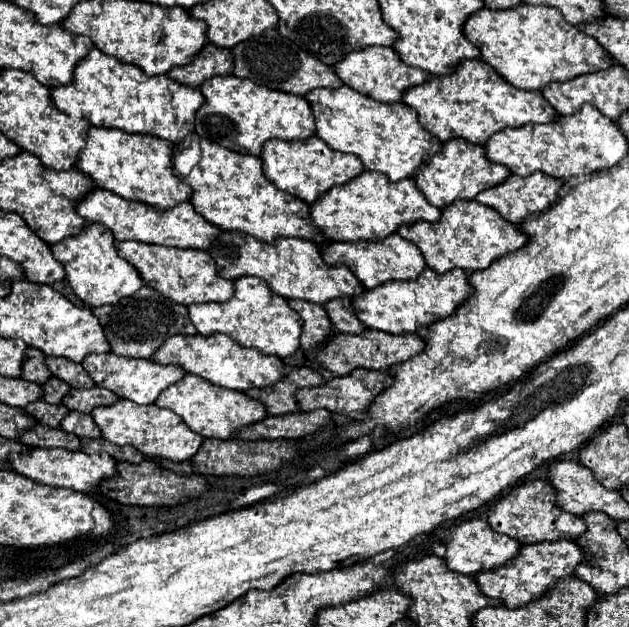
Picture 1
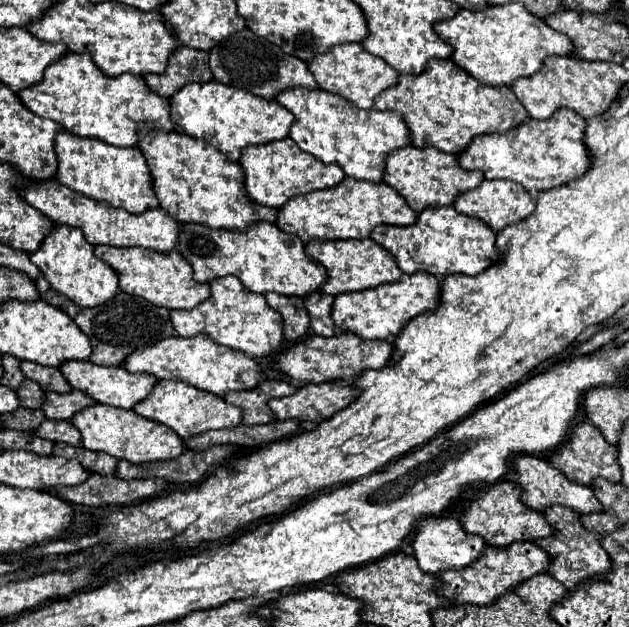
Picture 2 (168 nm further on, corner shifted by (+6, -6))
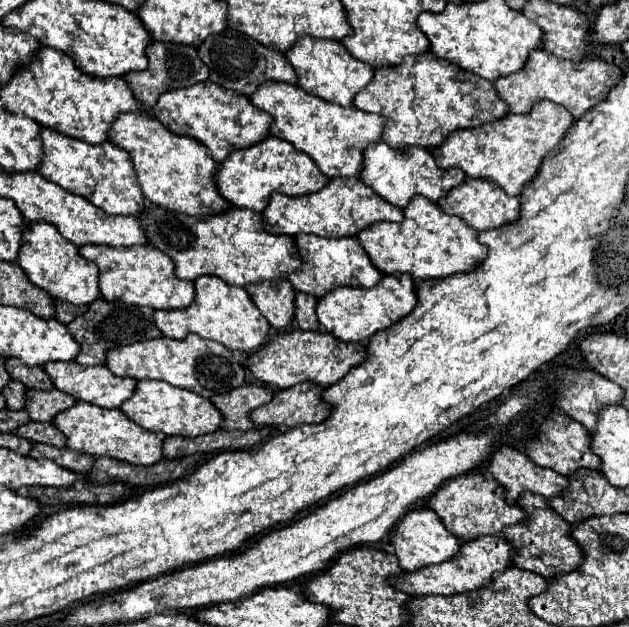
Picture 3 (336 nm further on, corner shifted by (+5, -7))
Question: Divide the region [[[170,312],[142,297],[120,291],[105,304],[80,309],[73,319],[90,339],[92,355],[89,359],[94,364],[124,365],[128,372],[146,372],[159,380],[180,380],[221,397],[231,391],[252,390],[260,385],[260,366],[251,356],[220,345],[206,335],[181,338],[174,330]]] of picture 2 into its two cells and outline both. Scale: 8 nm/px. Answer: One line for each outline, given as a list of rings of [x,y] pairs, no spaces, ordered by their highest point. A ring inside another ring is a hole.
[[[118,292],[111,301],[94,308],[80,309],[74,319],[75,324],[88,336],[91,343],[91,362],[102,366],[122,366],[136,350],[152,346],[163,338],[177,336],[170,319],[170,310],[154,306],[148,300]]]
[[[206,335],[192,338],[174,336],[163,338],[150,347],[132,352],[124,362],[128,372],[146,372],[156,379],[170,379],[191,384],[196,389],[223,397],[231,391],[252,390],[260,385],[260,366],[251,356],[220,345]]]

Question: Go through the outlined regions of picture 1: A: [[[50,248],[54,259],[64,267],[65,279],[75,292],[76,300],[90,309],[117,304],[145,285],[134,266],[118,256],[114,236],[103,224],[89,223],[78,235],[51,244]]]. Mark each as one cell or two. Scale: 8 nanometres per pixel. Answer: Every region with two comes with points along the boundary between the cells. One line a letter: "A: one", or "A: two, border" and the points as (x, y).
A: one

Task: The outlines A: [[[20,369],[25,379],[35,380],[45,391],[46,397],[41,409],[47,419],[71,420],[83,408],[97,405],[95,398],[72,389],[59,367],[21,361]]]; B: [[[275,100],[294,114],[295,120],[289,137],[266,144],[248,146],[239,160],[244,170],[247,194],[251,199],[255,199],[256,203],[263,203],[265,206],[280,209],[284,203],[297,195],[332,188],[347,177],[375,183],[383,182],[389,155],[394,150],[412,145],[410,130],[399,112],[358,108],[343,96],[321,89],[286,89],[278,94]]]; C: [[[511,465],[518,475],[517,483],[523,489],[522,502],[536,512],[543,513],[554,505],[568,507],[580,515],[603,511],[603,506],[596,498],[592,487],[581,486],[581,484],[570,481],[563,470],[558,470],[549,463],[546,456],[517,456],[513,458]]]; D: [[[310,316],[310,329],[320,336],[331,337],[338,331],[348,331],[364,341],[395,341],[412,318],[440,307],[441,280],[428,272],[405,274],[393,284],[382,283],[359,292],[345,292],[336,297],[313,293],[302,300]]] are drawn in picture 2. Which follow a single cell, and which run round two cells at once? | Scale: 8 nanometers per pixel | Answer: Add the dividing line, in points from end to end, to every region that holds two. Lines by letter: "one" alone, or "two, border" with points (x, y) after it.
A: two, border (73, 389), (62, 393), (55, 391), (45, 392)
B: two, border (289, 136), (300, 148), (311, 153), (321, 162), (336, 163), (347, 176)
C: one
D: two, border (335, 297), (331, 303), (330, 315), (338, 330)

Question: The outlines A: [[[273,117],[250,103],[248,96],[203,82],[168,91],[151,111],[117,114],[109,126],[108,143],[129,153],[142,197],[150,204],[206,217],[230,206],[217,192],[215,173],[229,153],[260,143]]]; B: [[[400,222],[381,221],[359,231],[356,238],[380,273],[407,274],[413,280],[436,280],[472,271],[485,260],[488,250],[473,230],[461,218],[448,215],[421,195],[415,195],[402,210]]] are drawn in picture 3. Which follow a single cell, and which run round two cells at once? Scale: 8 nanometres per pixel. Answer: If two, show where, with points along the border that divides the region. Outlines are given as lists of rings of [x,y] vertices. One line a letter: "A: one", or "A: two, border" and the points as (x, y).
A: two, border (151, 111), (155, 117), (173, 132), (196, 138), (209, 151), (210, 156), (218, 164)
B: one

